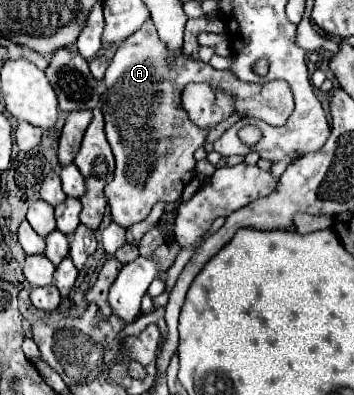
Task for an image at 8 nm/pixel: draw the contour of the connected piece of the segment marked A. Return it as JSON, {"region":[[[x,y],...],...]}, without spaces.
{"region":[[[147,21],[137,33],[125,39],[105,73],[107,91],[101,95],[105,99],[105,135],[117,161],[115,177],[105,185],[105,197],[111,209],[111,221],[125,229],[143,221],[157,201],[177,201],[185,185],[195,177],[193,153],[203,145],[207,133],[195,129],[181,109],[181,91],[187,81],[205,81],[215,89],[231,93],[237,97],[237,113],[263,119],[269,125],[285,125],[293,113],[293,93],[287,81],[243,83],[231,71],[217,71],[209,63],[183,59],[181,53],[177,53],[175,69],[169,69],[165,63],[167,49],[163,47],[155,27]]]}

